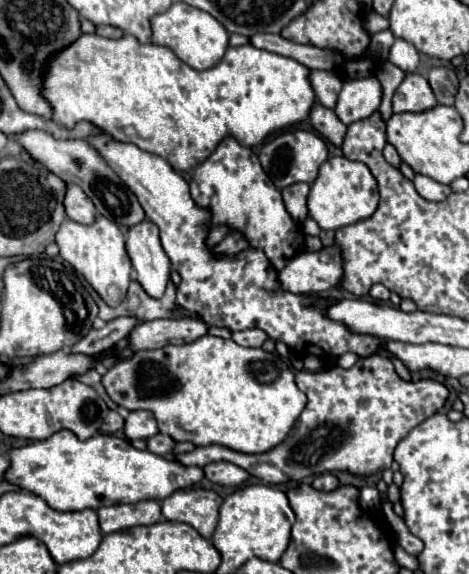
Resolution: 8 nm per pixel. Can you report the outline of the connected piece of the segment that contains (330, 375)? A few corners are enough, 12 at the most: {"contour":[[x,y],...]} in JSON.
{"contour":[[381,355],[301,371],[309,401],[261,455],[223,445],[177,461],[229,461],[271,485],[327,471],[371,477],[449,397],[403,381]]}

